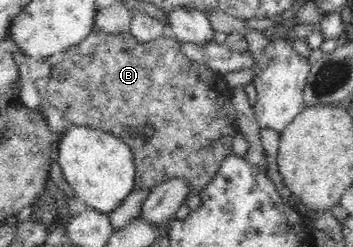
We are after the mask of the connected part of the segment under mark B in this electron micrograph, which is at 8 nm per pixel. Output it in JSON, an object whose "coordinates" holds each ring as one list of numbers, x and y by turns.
{"coordinates":[[94,27,83,41,65,51,55,54,51,57,51,60,54,61,54,64,51,67,47,67,49,77,46,87,47,102,52,107,61,111,69,124,106,131,124,141,131,148,136,167,133,192,152,189,164,181,178,177,179,179,186,179,188,181,190,185,188,195,200,195,201,191,205,191,205,187,213,181,214,174,219,171,223,160,232,155,231,145,233,145,235,136,238,133,238,124,236,123,236,111,232,105,232,100,227,99,227,97,231,97,231,93,199,93,199,87,195,86,196,82,205,79,208,67,202,63,191,61,181,51,181,43,177,40,175,41,175,39,163,35,157,39,141,43,130,31,119,35,106,34,97,27]]}

